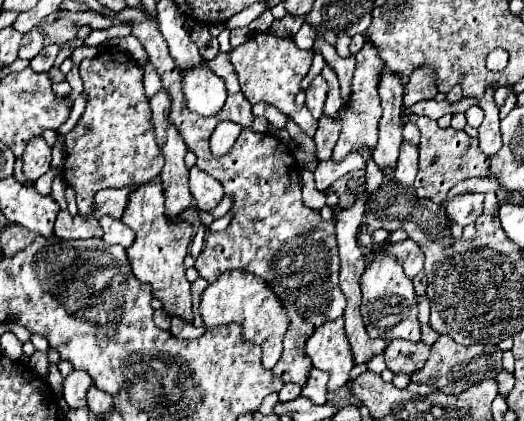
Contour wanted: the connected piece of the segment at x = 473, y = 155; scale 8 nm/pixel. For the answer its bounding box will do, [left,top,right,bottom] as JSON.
[402,114,488,204]

